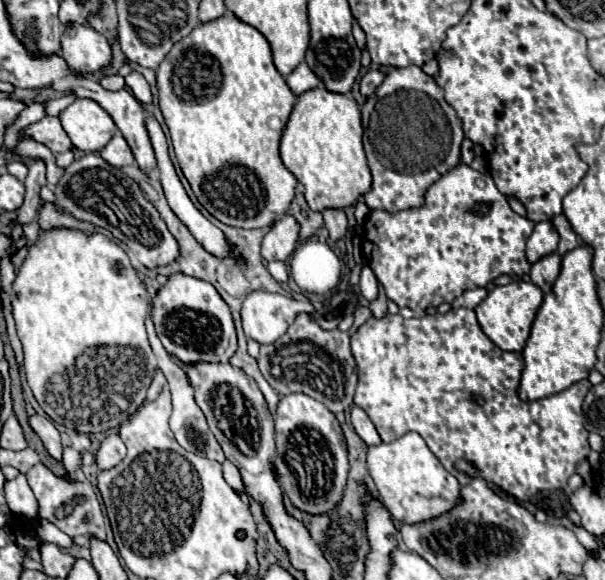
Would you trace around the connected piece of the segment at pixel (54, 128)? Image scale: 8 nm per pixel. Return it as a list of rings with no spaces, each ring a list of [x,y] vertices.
[[[45,116],[43,120],[39,120],[37,124],[31,124],[27,128],[23,128],[19,132],[19,138],[25,140],[25,138],[31,138],[35,142],[41,142],[45,144],[53,154],[57,152],[67,152],[71,150],[71,140],[69,136],[63,132],[61,124],[59,124],[59,118],[55,116]]]

